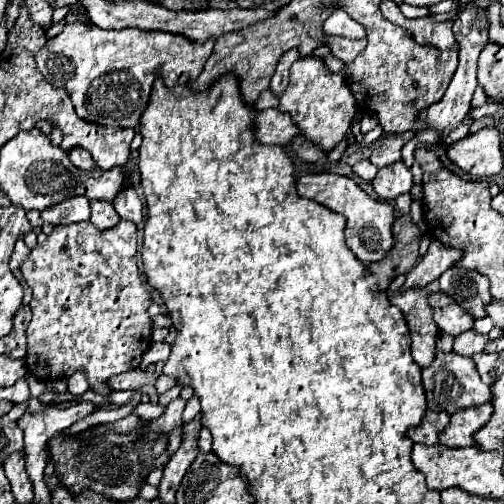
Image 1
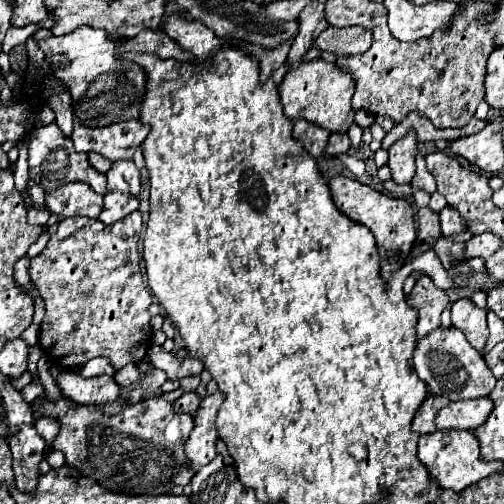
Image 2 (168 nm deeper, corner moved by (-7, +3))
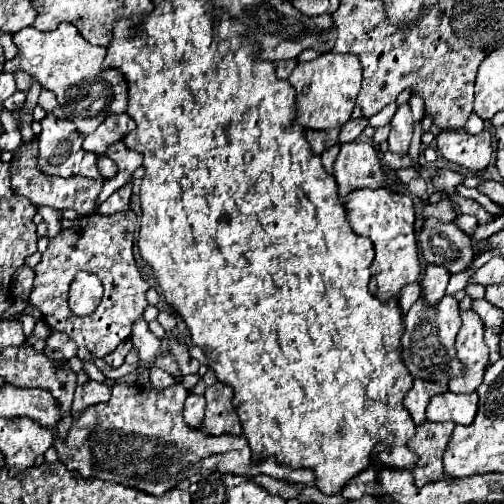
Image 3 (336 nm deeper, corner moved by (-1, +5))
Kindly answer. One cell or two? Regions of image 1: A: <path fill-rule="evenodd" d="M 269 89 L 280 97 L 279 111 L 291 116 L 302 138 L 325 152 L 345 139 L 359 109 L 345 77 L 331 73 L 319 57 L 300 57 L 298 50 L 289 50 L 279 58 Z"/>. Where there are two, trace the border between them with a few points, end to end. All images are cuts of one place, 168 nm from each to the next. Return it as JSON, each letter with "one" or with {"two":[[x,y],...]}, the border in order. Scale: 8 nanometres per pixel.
{"A":{"two":[[300,57],[291,65],[288,84],[280,96]]}}

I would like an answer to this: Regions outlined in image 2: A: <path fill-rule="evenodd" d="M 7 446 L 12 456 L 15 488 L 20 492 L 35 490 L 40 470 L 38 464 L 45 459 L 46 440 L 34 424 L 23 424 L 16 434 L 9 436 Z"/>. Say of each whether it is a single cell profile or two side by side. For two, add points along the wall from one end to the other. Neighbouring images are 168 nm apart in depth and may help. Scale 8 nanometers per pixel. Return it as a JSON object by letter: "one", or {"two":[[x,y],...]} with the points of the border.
{"A":"one"}

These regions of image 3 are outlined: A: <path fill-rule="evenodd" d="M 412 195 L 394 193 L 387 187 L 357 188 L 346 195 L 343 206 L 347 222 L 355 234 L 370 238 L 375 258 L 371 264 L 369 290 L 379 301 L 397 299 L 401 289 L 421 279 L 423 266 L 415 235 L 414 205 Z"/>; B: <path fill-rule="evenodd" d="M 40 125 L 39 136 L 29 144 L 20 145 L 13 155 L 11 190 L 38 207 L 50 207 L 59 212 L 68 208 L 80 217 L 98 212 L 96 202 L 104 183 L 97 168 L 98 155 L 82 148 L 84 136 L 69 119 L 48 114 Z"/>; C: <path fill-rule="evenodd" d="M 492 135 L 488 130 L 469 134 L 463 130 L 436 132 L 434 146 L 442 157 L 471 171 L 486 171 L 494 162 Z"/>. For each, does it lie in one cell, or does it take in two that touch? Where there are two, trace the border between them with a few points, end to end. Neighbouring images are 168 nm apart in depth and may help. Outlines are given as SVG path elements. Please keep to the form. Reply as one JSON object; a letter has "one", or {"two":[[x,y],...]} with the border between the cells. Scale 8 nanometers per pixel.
{"A":"one","B":{"two":[[36,138],[36,166],[46,175],[73,176],[76,174],[91,178],[100,177]]},"C":"one"}

